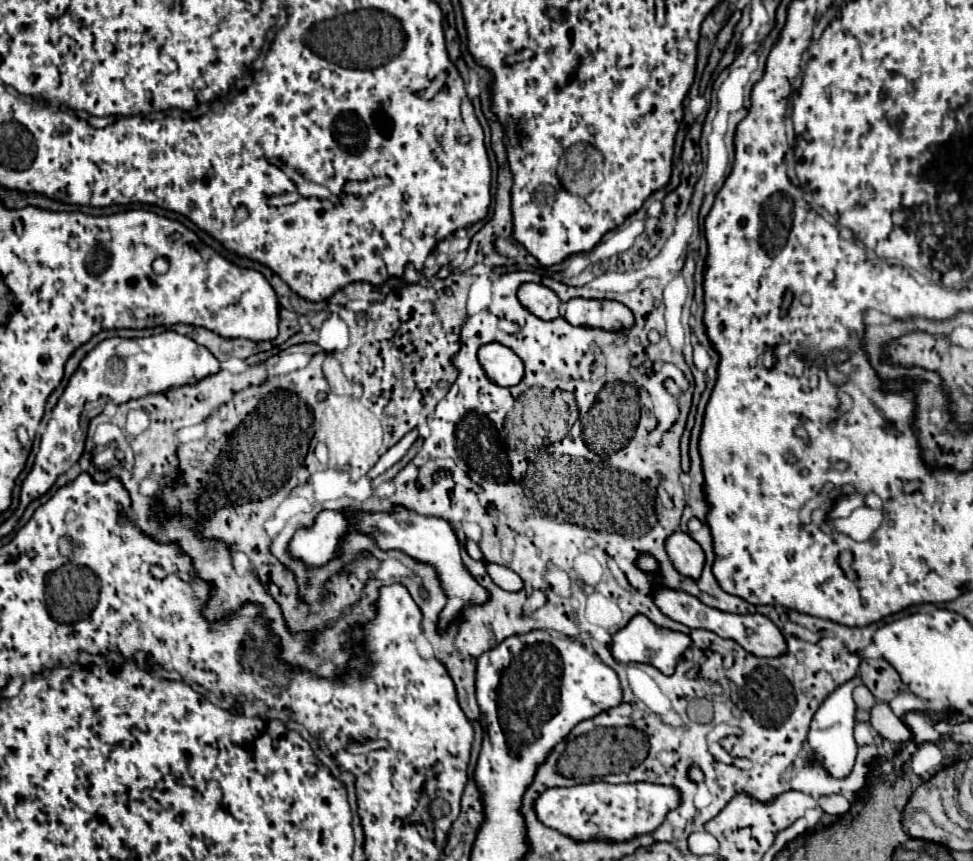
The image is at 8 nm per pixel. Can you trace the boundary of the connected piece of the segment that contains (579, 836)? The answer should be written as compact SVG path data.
M598 782L570 788L548 788L536 802L536 814L542 824L576 842L628 842L636 836L654 832L664 822L666 814L678 808L680 802L680 792L674 786L612 786Z

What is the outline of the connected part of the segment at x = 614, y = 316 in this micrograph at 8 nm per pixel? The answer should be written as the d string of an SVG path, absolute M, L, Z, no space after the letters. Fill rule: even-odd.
M572 298L566 302L564 318L572 326L600 328L606 332L620 332L634 326L634 314L630 308L616 300Z

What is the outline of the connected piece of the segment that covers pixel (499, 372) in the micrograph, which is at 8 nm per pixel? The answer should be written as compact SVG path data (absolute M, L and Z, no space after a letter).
M498 342L482 346L478 350L478 360L486 376L498 386L508 388L508 386L516 386L522 380L524 374L522 360L510 348Z

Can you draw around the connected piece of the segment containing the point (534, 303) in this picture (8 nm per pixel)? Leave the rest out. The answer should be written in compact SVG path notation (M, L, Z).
M522 284L518 290L520 304L542 320L554 320L560 316L558 296L542 284Z

